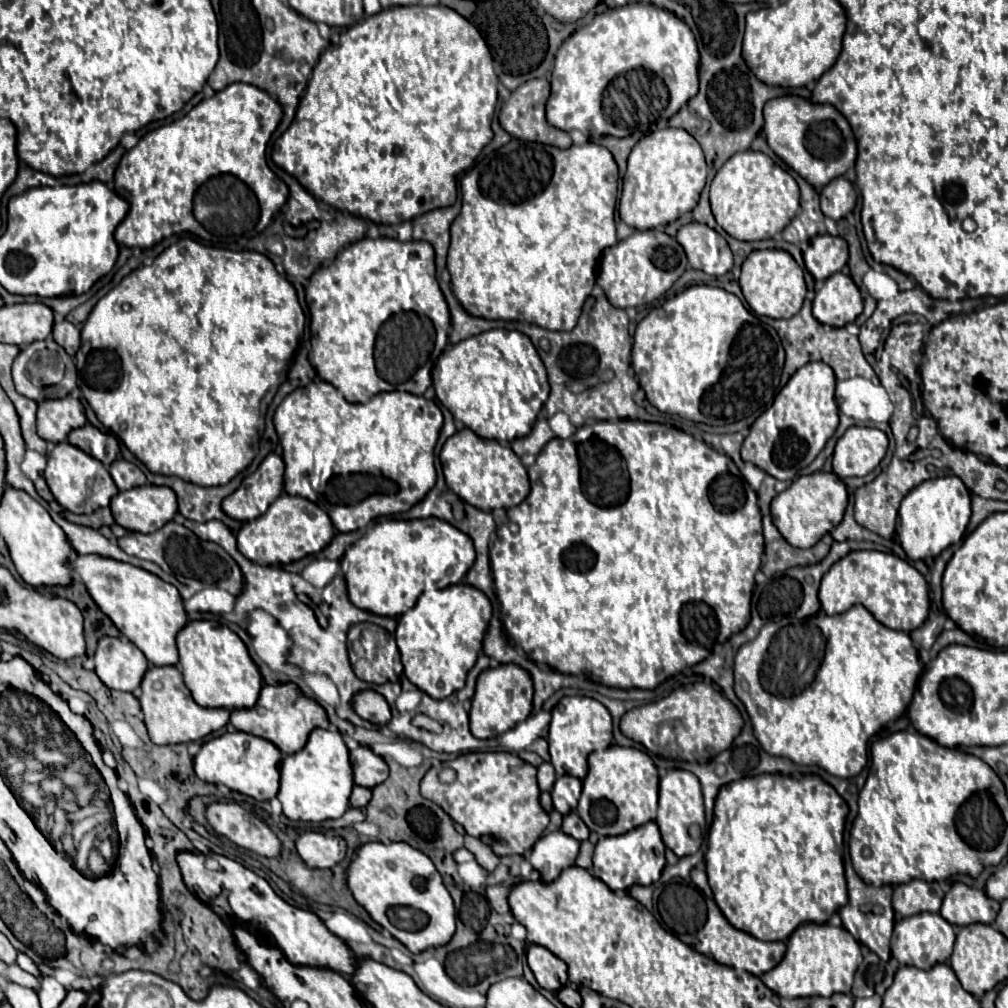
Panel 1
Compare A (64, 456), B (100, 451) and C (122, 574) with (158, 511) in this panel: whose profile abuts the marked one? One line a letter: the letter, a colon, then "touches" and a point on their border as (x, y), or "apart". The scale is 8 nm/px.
A: touches (111, 498)
B: apart
C: apart

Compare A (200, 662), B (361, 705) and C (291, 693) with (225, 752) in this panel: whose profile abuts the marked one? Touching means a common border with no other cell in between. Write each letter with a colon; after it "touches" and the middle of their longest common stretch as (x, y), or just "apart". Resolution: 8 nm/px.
A: apart
B: apart
C: touches (260, 737)

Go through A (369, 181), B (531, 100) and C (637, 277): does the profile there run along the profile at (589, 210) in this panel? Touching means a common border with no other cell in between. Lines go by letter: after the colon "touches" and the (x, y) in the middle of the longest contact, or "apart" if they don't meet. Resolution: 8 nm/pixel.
A: touches (467, 170)
B: touches (542, 143)
C: touches (599, 260)

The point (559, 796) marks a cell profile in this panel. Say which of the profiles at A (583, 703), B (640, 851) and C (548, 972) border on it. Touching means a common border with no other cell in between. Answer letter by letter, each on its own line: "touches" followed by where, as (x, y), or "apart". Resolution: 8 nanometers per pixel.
A: touches (570, 775)
B: apart
C: apart

